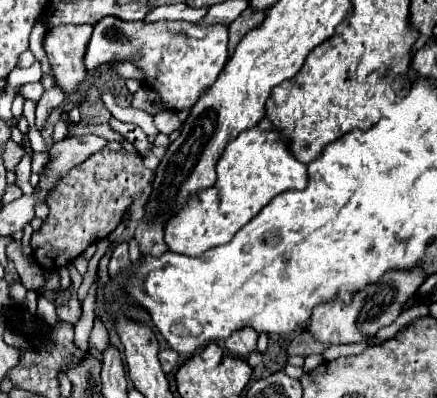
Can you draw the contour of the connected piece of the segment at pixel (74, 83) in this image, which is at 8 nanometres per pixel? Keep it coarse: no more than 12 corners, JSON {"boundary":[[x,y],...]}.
{"boundary":[[92,25],[48,27],[44,51],[58,87],[72,97],[88,77]]}

